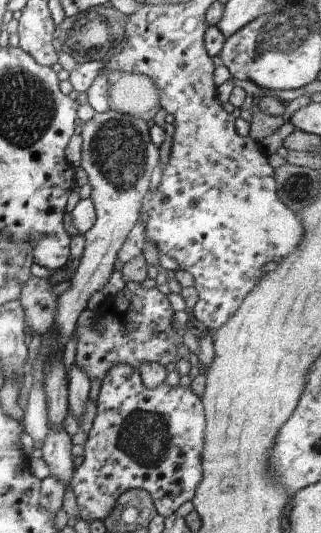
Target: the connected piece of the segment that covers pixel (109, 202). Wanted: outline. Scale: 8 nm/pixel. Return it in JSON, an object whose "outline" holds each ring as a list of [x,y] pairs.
{"outline":[[[113,110],[96,113],[92,119],[82,123],[80,135],[82,162],[79,167],[87,173],[96,220],[93,227],[84,233],[85,248],[82,257],[75,264],[76,273],[71,280],[71,287],[59,296],[53,331],[49,331],[49,335],[41,339],[39,349],[31,359],[32,387],[46,387],[45,373],[49,369],[47,365],[53,361],[55,355],[64,353],[65,345],[69,343],[77,326],[79,314],[87,308],[91,295],[103,289],[111,279],[119,250],[139,220],[141,201],[151,185],[151,173],[160,163],[159,148],[151,139],[149,125],[132,115]]]}

